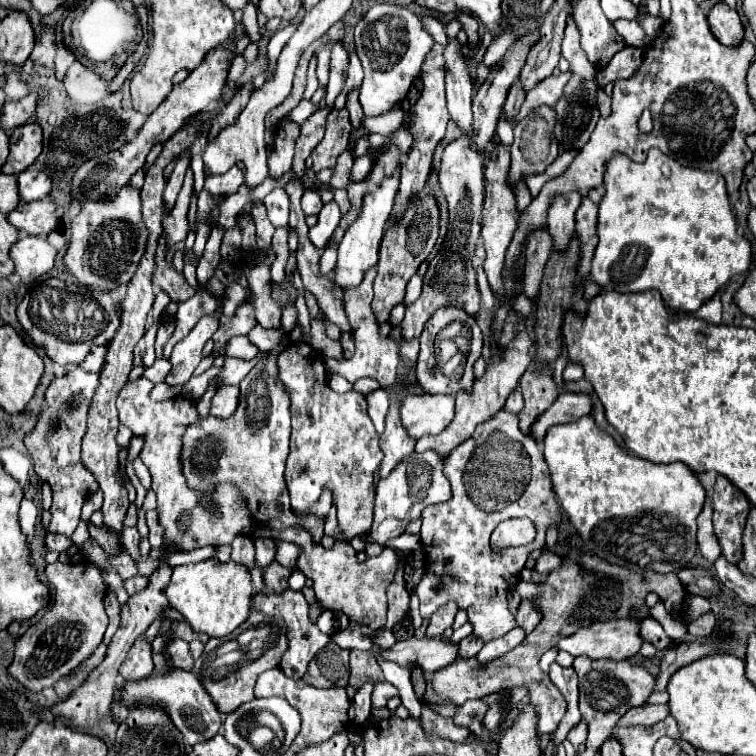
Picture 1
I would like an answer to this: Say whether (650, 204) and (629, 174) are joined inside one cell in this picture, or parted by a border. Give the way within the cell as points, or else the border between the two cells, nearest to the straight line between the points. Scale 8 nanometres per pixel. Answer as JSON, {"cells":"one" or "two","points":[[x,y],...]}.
{"cells":"one","points":[[645,187]]}

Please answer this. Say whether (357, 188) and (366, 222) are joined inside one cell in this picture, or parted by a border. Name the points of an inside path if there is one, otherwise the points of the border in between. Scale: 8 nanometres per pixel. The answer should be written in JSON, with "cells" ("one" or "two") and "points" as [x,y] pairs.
{"cells":"two","points":[[339,243],[343,239],[349,224],[356,220],[360,212],[364,193],[376,189],[377,182],[382,177],[387,177],[393,172]]}

